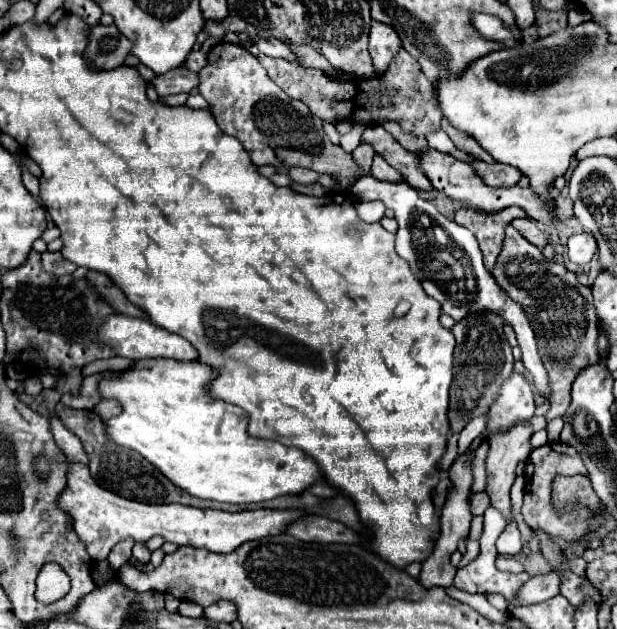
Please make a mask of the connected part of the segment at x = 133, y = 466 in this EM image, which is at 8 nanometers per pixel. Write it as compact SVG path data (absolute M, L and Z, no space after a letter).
M64 403L56 405L56 415L58 419L64 423L64 427L68 431L72 431L74 435L80 437L84 451L88 453L88 467L92 477L96 479L96 483L100 483L104 489L124 497L124 499L134 499L140 503L184 503L184 505L192 505L192 507L220 507L214 501L204 501L204 499L194 499L192 495L188 495L186 491L178 489L168 477L164 477L154 465L148 465L148 461L144 457L140 457L136 451L132 449L124 449L112 441L106 441L108 437L104 435L104 423L102 419L94 413L94 411L82 411L82 409L72 409L66 407Z

